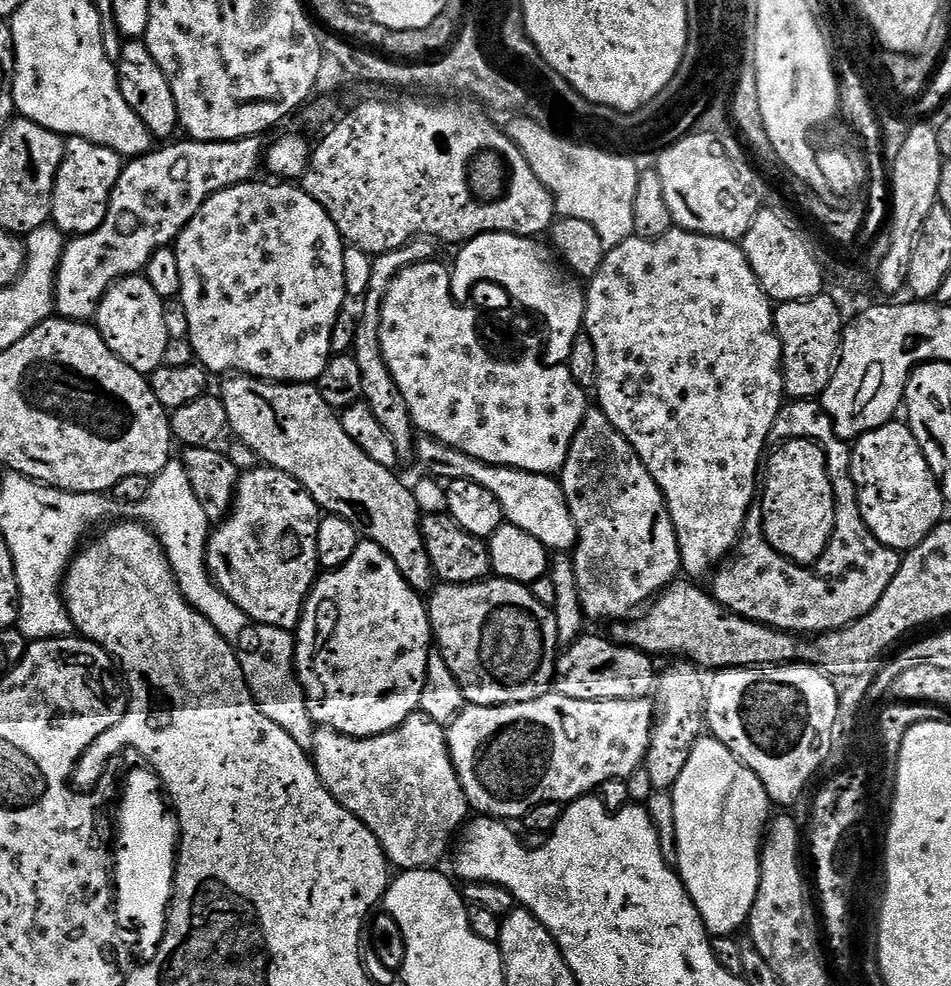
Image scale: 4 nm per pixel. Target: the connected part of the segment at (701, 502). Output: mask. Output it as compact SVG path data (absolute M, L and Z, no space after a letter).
M677 227L662 234L662 238L653 240L633 234L617 248L607 249L598 274L591 277L589 284L592 285L587 285L586 288L583 331L594 342L594 354L598 354L598 378L594 395L600 399L599 411L604 412L614 427L632 443L646 470L650 470L650 474L656 479L656 485L662 490L668 504L668 513L676 527L683 575L688 578L707 577L741 543L744 522L753 507L752 499L755 501L758 496L756 471L760 468L760 459L764 460L766 456L764 443L769 443L772 427L786 400L773 301L762 290L739 243Z

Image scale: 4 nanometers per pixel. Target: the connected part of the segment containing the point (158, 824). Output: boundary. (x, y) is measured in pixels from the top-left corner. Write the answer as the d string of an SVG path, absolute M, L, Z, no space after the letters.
M147 766L132 768L120 792L120 809L116 812L116 852L114 848L114 911L121 933L129 932L136 939L136 952L147 962L158 954L158 946L168 925L168 909L172 903L176 862L178 859L178 821L170 811L169 801L160 777Z

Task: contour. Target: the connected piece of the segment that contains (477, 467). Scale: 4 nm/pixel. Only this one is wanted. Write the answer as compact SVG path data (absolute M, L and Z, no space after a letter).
M431 438L417 439L415 459L420 460L421 466L429 468L432 471L429 473L441 481L473 480L478 482L478 486L486 486L486 490L490 490L490 494L498 498L505 521L518 526L518 530L526 530L526 534L534 534L534 538L538 538L538 542L542 542L553 553L568 554L575 549L576 523L568 509L559 479L523 472L517 468L487 464L458 450L447 448L440 441Z

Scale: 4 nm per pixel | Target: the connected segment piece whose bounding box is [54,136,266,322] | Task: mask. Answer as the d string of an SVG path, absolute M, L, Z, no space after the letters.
M259 136L222 142L184 138L181 144L172 143L176 142L165 143L151 152L145 152L143 156L129 159L114 186L114 194L110 198L102 226L98 226L98 230L90 234L77 236L65 243L64 257L60 259L60 269L56 271L54 297L55 311L63 319L91 321L96 315L96 305L111 284L127 276L143 273L144 267L151 262L152 255L167 244L169 247L180 237L180 231L190 222L190 218L198 214L198 210L215 192L251 181L255 177L252 175L255 174L256 167L259 164L261 167L262 157L266 152L265 141Z

